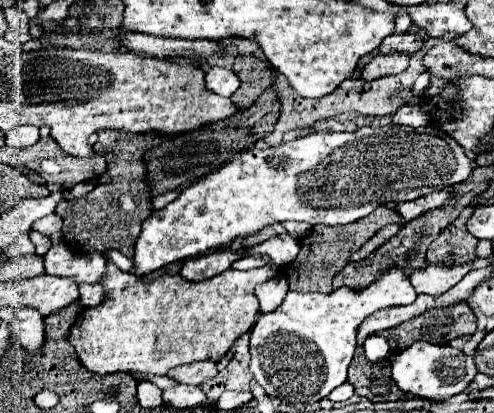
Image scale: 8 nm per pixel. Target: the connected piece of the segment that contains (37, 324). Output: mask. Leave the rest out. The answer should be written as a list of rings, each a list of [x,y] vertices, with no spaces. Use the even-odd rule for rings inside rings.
[[[22,308],[22,310],[18,310],[16,322],[12,324],[12,332],[22,342],[24,350],[34,354],[46,342],[44,316],[38,310],[34,310],[34,308]]]

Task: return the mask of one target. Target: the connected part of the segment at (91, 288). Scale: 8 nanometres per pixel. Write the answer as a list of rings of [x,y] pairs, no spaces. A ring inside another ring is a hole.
[[[80,284],[80,304],[84,308],[94,308],[106,300],[106,290],[100,284]]]

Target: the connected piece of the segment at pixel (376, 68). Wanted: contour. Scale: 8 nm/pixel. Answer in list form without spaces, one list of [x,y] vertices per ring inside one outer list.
[[[400,52],[378,54],[362,70],[362,80],[370,82],[370,80],[376,80],[376,78],[382,78],[382,76],[388,76],[388,74],[404,72],[408,68],[408,62],[410,62],[408,54],[400,54]]]

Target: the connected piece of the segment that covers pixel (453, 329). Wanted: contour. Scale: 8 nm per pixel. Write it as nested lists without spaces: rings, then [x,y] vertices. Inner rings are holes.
[[[464,302],[464,304],[454,304],[454,306],[448,306],[448,308],[434,308],[434,310],[426,310],[424,314],[396,326],[396,328],[390,328],[390,330],[382,330],[378,332],[380,336],[384,336],[388,342],[390,342],[390,348],[392,352],[402,352],[406,350],[410,344],[418,342],[418,340],[426,340],[426,342],[432,342],[432,344],[448,344],[450,340],[454,338],[460,338],[460,336],[472,336],[476,332],[476,316],[472,312],[472,308]]]

